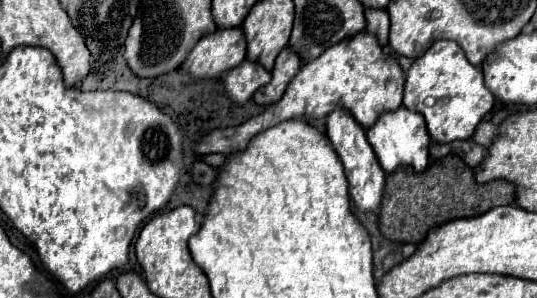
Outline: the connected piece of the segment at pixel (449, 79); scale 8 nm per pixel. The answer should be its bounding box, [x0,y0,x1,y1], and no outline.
[403,40,495,144]

